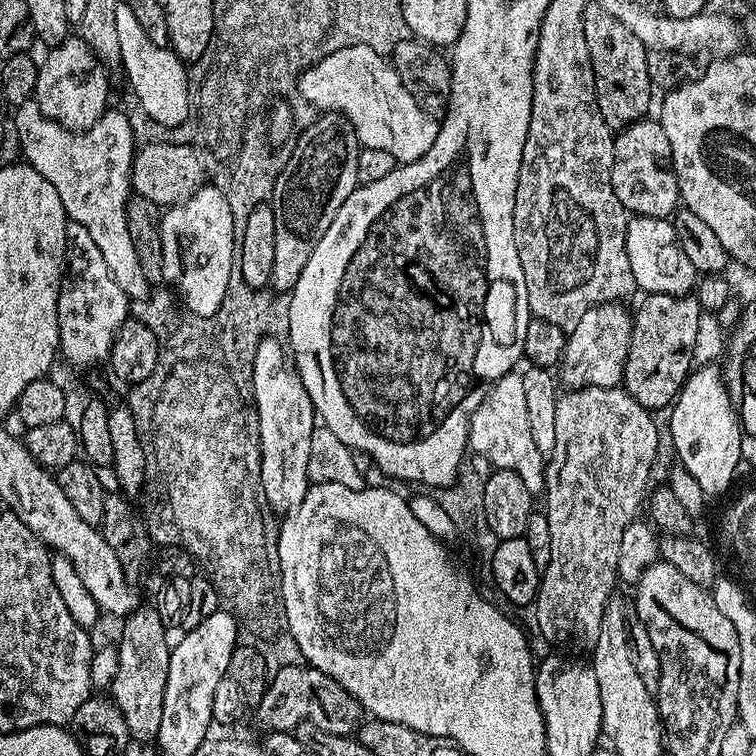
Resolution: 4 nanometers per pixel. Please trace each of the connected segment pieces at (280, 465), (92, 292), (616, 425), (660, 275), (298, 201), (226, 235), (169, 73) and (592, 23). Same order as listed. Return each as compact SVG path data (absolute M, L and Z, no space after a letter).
M264 338L257 346L253 364L253 394L256 416L260 420L260 461L262 462L262 490L273 513L293 512L306 498L310 487L310 434L318 427L316 409L302 386L302 378L290 359L285 345Z
M73 220L66 226L66 246L64 247L64 274L58 294L58 330L60 331L59 355L76 370L92 368L109 359L112 355L112 344L116 341L118 330L129 319L129 299L114 282L110 270L106 270L106 262L102 262L102 253L94 246L94 238L82 226Z
M623 387L614 388L573 388L565 391L556 401L556 437L554 437L554 450L547 457L544 469L544 492L548 496L548 508L546 515L550 522L550 562L542 569L540 577L540 589L536 592L534 609L536 608L536 624L540 632L552 644L561 644L561 649L584 648L591 650L598 642L598 634L602 630L602 614L613 599L612 587L618 584L618 552L621 549L622 534L637 519L636 511L641 511L649 491L648 479L652 476L652 463L656 460L656 451L660 448L660 432L652 421L653 413L643 408Z
M632 216L626 230L626 254L630 258L630 270L641 293L665 292L671 296L686 296L698 283L698 274L678 244L676 225L671 219Z
M339 114L317 115L311 132L299 130L296 145L276 174L276 185L270 201L274 210L274 270L271 287L289 292L298 282L314 246L330 230L330 222L342 210L342 202L358 187L358 154L360 139L352 123Z
M201 186L197 188L196 193L189 196L187 200L181 203L171 205L171 207L169 207L160 218L160 233L162 234L162 264L165 281L167 281L169 285L172 283L173 286L176 287L176 290L174 289L175 295L179 297L180 300L181 298L184 299L182 304L185 309L191 312L192 315L200 315L203 317L213 317L216 315L216 311L222 304L222 300L226 296L227 283L230 277L230 266L234 255L234 218L230 212L230 202L226 202L223 187L208 187L209 186Z
M120 3L116 13L118 25L118 46L120 47L120 64L122 68L128 71L128 88L130 92L137 96L141 103L142 110L146 110L150 117L154 118L160 124L161 129L176 128L188 116L188 111L193 111L194 100L188 97L188 72L185 61L181 60L171 47L163 48L154 42L150 42L150 38L146 38L146 30L142 30L142 26L138 26L138 18L134 14L134 10L130 10L130 6Z
M589 2L584 11L582 26L586 30L586 50L590 50L598 110L613 130L630 126L649 115L654 89L650 82L650 70L646 70L649 49L614 14L602 10L595 2Z

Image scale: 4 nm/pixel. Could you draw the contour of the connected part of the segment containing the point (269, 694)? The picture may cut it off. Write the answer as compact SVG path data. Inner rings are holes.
M307 662L288 664L280 673L271 677L266 694L260 704L255 705L256 720L265 733L292 732L302 722L314 722L330 734L352 736L362 723L359 702L330 674L313 668Z

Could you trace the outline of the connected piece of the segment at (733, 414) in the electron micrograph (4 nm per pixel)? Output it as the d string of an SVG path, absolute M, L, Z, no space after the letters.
M708 364L689 372L680 395L671 405L672 417L668 432L672 435L672 448L676 451L679 467L685 468L702 486L705 497L720 496L732 484L736 467L742 464L740 437L742 429L737 405L728 394L719 367Z

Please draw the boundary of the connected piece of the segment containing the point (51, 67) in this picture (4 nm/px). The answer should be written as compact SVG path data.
M69 35L57 48L47 53L45 60L39 61L40 73L36 83L36 105L40 113L58 122L73 132L83 132L94 126L98 118L109 107L108 76L105 65L90 50L90 46L79 35Z

